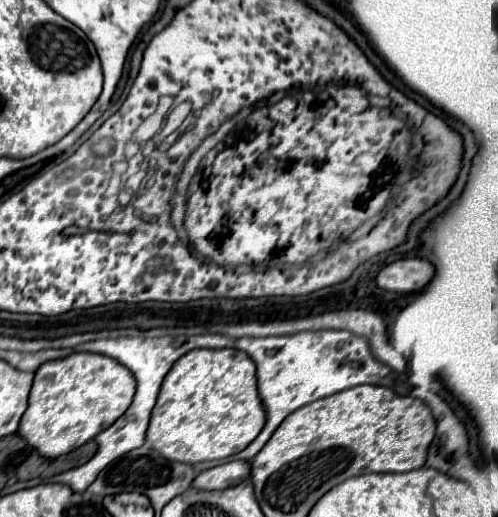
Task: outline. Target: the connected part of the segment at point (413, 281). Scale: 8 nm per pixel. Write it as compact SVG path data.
M399 259L379 271L377 285L385 291L413 293L421 291L431 277L433 265L427 259Z

